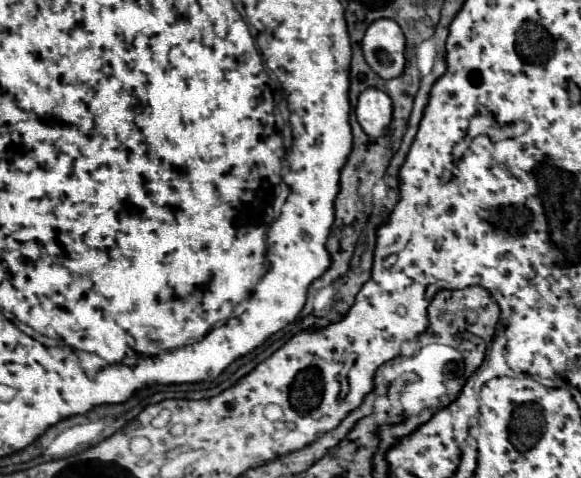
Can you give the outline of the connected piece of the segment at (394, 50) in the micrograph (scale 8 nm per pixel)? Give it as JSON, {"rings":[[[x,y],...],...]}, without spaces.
{"rings":[[[393,19],[373,21],[365,31],[361,47],[367,65],[381,79],[401,75],[405,65],[405,37]]]}

